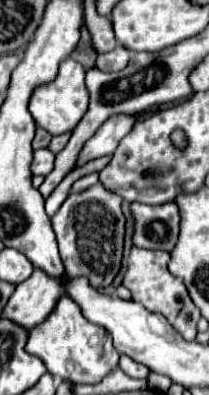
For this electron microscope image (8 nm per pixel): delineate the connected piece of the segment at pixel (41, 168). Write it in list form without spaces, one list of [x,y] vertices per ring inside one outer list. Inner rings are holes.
[[[40,149],[34,153],[34,161],[32,161],[34,175],[48,175],[52,171],[52,165],[54,165],[54,155],[48,149]]]

